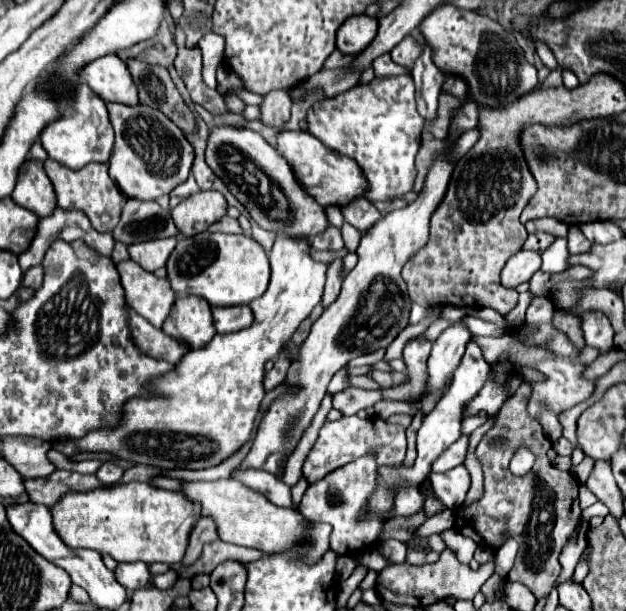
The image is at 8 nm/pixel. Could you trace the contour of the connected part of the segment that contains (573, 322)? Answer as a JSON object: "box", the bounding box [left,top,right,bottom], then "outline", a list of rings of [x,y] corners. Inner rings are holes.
{"box":[551,310,585,348],"outline":[[[555,310],[555,316],[553,316],[551,324],[555,324],[555,328],[559,328],[559,332],[567,332],[567,338],[573,344],[579,344],[579,348],[585,348],[585,340],[583,340],[583,332],[581,332],[581,318],[579,316]]]}

